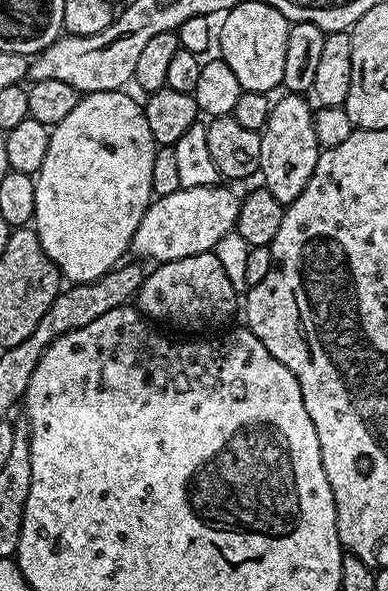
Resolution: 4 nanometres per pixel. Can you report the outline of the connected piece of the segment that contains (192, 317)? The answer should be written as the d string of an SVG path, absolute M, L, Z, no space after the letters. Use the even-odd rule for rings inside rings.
M214 251L200 252L187 258L178 260L167 260L156 265L154 272L150 271L141 283L135 297L136 307L142 316L150 321L158 322L162 320L165 324L174 324L177 328L194 328L194 333L201 334L204 328L213 328L216 324L221 324L224 320L229 320L233 316L233 311L239 308L239 291L231 284L231 279L227 276L223 265L219 262Z

